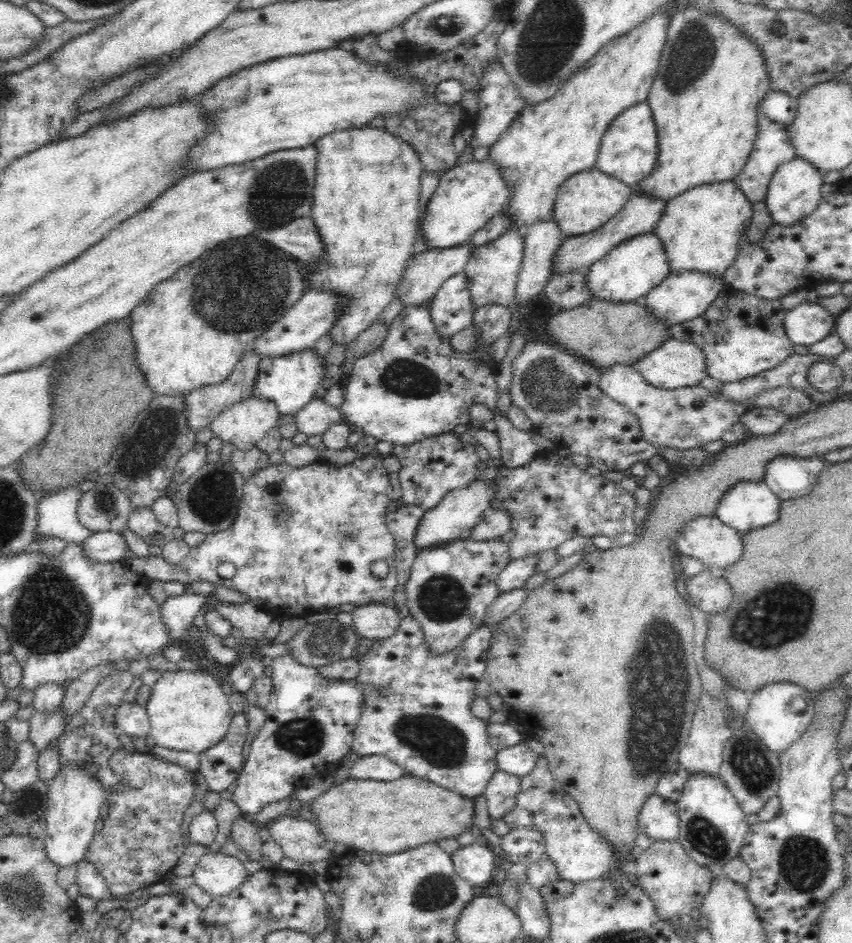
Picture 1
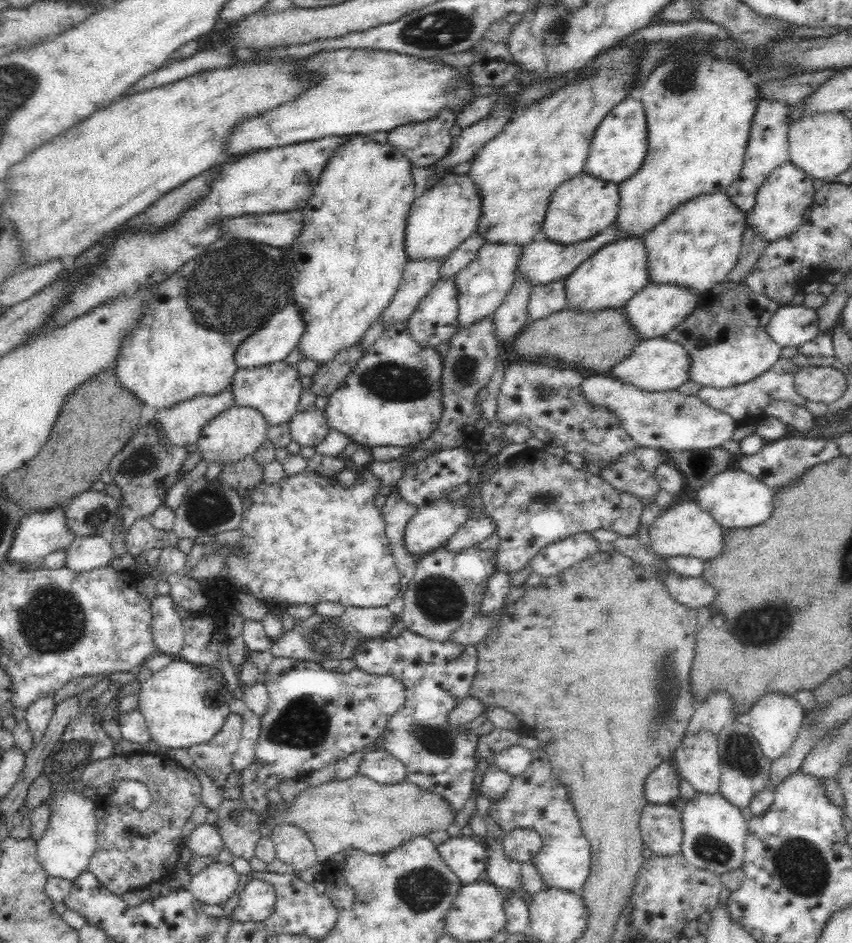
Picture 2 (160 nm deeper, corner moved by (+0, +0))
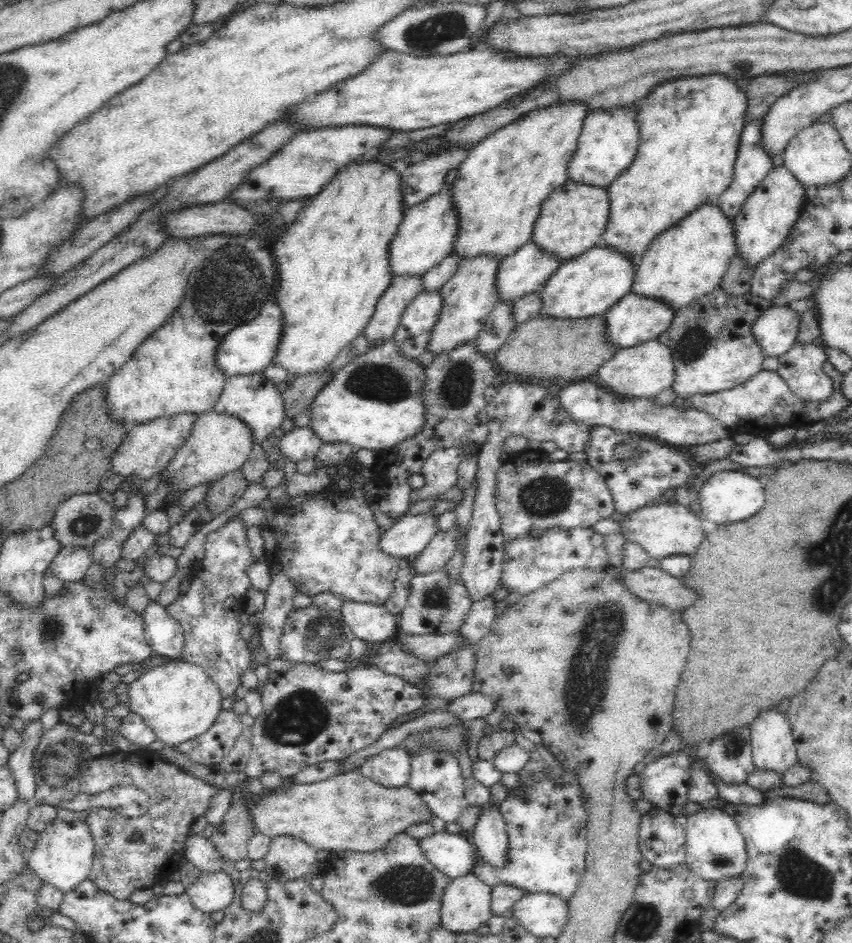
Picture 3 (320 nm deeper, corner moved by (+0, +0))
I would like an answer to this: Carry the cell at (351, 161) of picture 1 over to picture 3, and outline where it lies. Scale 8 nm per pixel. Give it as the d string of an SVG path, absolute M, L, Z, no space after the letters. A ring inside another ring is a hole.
M386 159L350 163L336 173L322 190L311 197L269 249L276 261L276 282L280 288L274 303L280 307L282 332L272 364L284 368L290 377L320 373L368 324L377 300L394 276L388 263L388 246L404 216L400 195L400 169L386 165Z

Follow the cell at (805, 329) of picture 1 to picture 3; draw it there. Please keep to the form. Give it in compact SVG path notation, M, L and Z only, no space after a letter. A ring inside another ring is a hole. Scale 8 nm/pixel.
M788 305L770 307L764 310L754 322L751 331L756 343L762 349L762 358L779 357L796 344L800 326L800 315Z

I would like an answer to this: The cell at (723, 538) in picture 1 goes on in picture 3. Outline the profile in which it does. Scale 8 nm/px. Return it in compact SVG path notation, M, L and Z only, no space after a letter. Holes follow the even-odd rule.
M651 503L642 506L636 511L624 514L625 517L618 522L621 534L626 542L639 544L649 558L661 559L675 554L688 554L691 557L696 552L696 546L704 540L707 523L702 518L697 518L688 507L678 503Z

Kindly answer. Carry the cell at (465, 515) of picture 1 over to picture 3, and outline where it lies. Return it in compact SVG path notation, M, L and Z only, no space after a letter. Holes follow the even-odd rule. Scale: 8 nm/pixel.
M431 512L418 514L418 516L403 516L391 528L380 533L378 547L380 547L380 551L384 551L384 553L397 559L409 560L420 554L430 542L430 538L436 533L436 517L432 516Z

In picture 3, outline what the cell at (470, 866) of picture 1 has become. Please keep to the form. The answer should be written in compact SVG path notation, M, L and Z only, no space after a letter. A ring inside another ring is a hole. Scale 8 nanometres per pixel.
M434 832L418 839L418 847L432 866L451 879L464 876L472 870L474 852L460 833Z

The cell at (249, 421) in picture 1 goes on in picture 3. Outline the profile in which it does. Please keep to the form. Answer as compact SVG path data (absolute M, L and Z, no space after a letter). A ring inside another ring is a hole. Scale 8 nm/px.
M213 410L202 413L196 417L188 438L176 450L175 456L161 469L158 474L160 482L168 483L169 493L164 506L169 502L180 500L188 490L197 485L214 484L230 474L239 470L248 459L253 449L252 433L248 425L236 416L218 414Z

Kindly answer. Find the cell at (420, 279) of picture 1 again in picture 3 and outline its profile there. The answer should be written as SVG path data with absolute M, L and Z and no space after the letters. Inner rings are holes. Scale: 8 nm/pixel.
M395 276L376 302L375 310L362 335L372 346L394 336L403 312L417 294L422 293L420 277Z

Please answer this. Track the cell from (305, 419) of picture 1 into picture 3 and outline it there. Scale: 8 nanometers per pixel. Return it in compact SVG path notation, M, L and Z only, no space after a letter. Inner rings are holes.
M294 427L282 436L279 449L281 456L292 461L296 465L301 462L313 462L322 445L320 438L316 436L310 427Z

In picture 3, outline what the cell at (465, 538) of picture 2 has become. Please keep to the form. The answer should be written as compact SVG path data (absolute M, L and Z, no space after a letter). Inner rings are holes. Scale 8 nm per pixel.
M452 527L448 532L437 532L430 538L426 548L409 559L414 575L428 574L444 569L450 557L456 553L456 538L461 532Z

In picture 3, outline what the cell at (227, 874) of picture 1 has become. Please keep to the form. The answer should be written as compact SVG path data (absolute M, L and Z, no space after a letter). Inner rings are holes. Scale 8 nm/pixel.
M223 871L201 873L200 878L185 892L196 910L210 914L223 911L232 904L235 896L235 884L230 875Z

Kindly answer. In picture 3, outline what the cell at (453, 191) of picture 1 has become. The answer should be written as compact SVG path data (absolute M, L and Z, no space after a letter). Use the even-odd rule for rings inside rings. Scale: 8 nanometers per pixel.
M445 185L440 192L423 203L415 204L404 211L403 219L388 246L388 263L392 276L422 278L423 274L452 253L458 232L458 215L456 209L452 208L450 188L451 185Z

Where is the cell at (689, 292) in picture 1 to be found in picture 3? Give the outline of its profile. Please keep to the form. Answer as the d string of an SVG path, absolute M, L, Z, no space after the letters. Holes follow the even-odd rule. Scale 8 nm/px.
M632 292L622 296L616 304L602 315L604 317L604 335L612 347L628 348L637 344L656 339L669 328L674 311L660 299L649 299Z

